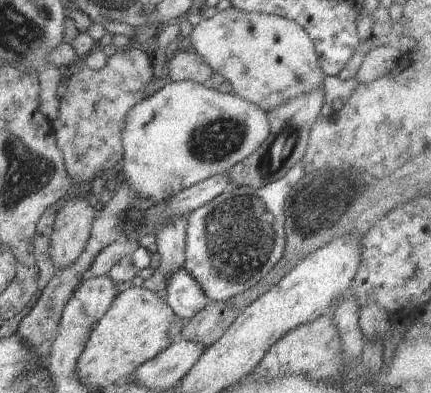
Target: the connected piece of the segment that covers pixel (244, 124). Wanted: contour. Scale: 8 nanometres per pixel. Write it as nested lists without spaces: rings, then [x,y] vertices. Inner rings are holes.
[[[171,81],[153,96],[141,100],[127,114],[121,169],[127,186],[139,198],[151,198],[160,203],[201,180],[228,173],[233,166],[252,156],[270,136],[270,132],[268,113],[253,102],[243,100],[239,94],[223,93],[192,81]]]

